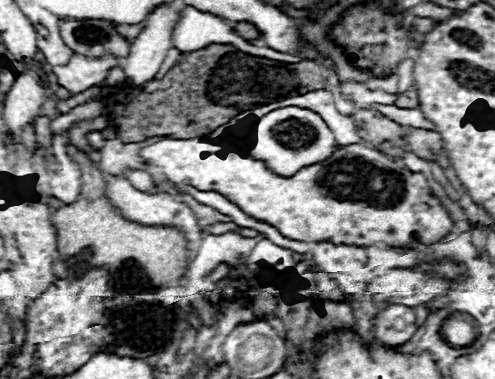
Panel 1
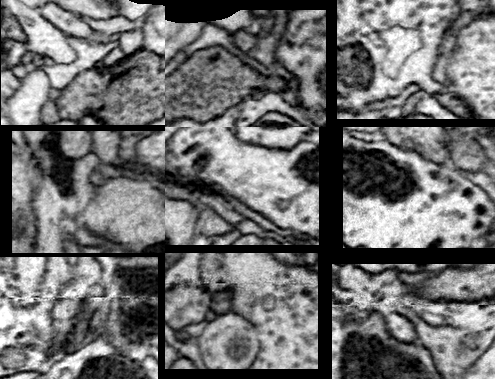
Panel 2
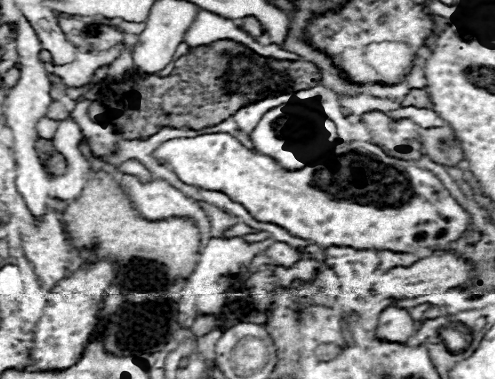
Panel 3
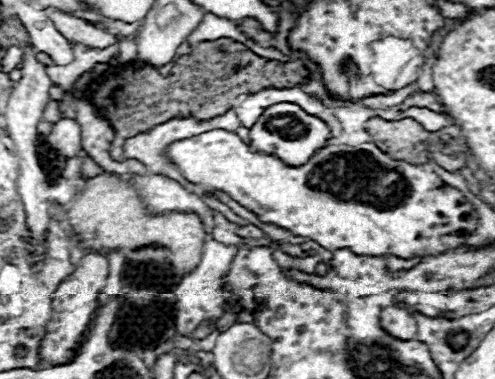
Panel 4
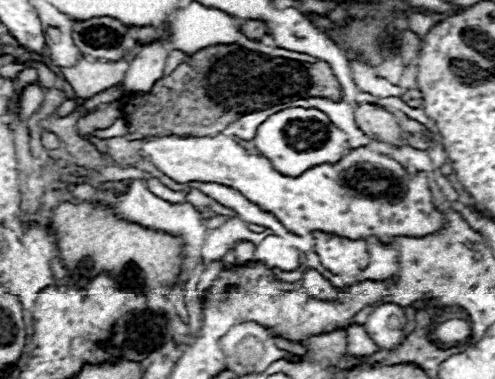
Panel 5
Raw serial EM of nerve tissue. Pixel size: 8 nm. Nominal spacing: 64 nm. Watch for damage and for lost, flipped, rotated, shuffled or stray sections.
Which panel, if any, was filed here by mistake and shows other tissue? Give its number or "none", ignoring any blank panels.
none

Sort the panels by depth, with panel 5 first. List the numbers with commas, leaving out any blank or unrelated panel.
5, 1, 3, 4, 2

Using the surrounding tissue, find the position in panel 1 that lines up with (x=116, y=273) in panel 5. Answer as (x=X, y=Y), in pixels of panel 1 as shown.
(x=110, y=275)

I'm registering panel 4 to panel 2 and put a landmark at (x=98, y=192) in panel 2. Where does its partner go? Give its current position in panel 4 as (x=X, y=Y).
(x=87, y=188)

